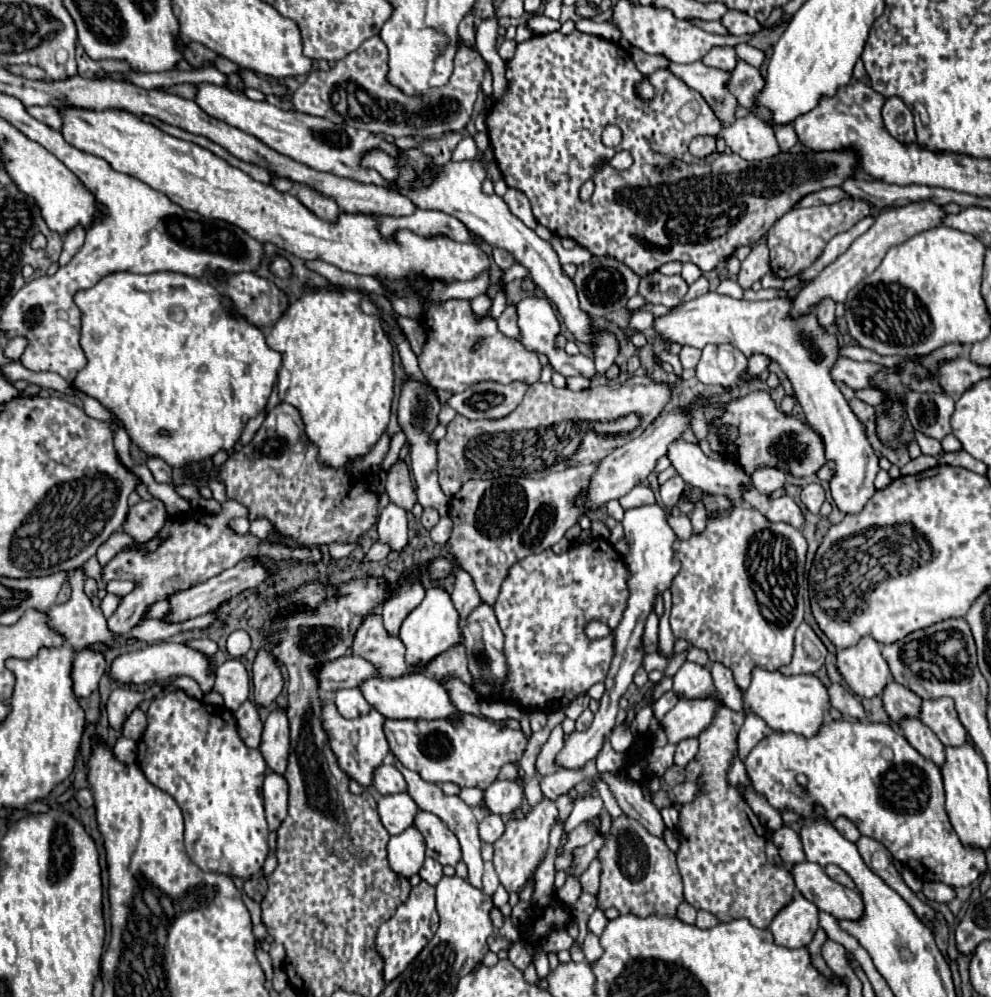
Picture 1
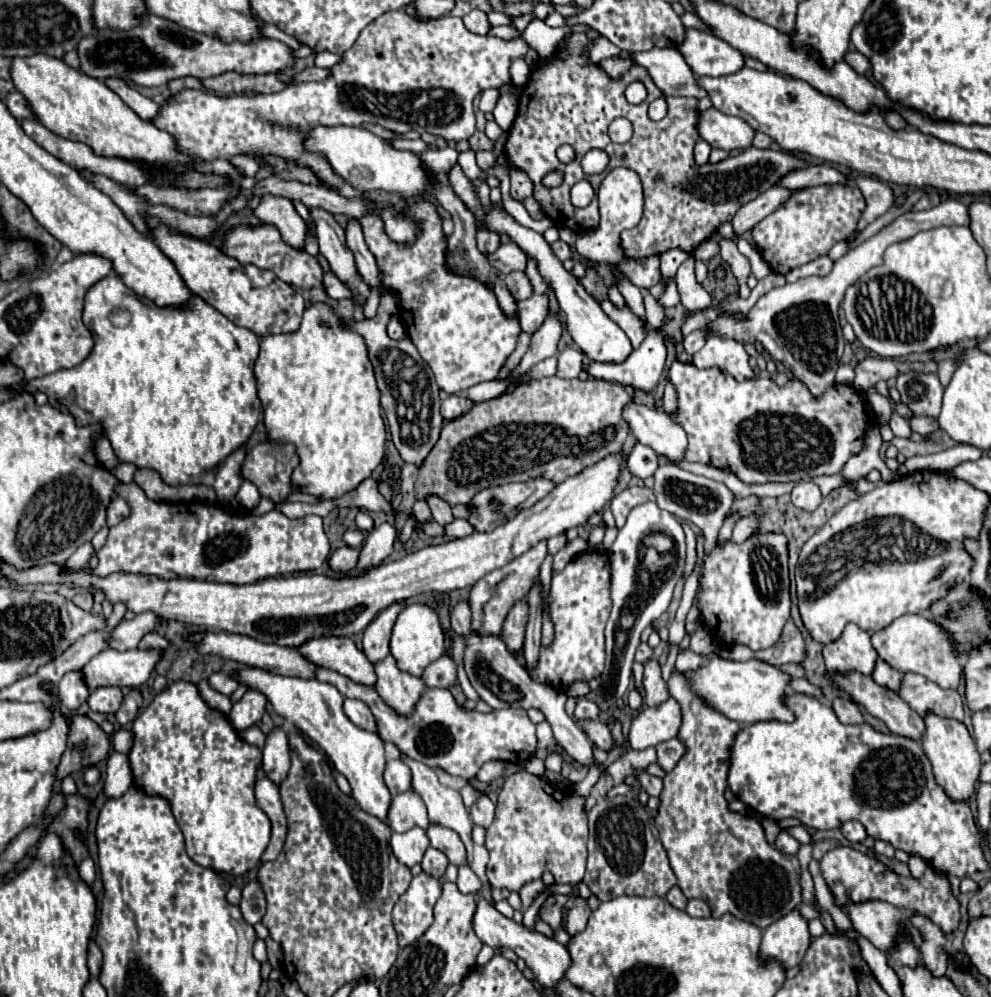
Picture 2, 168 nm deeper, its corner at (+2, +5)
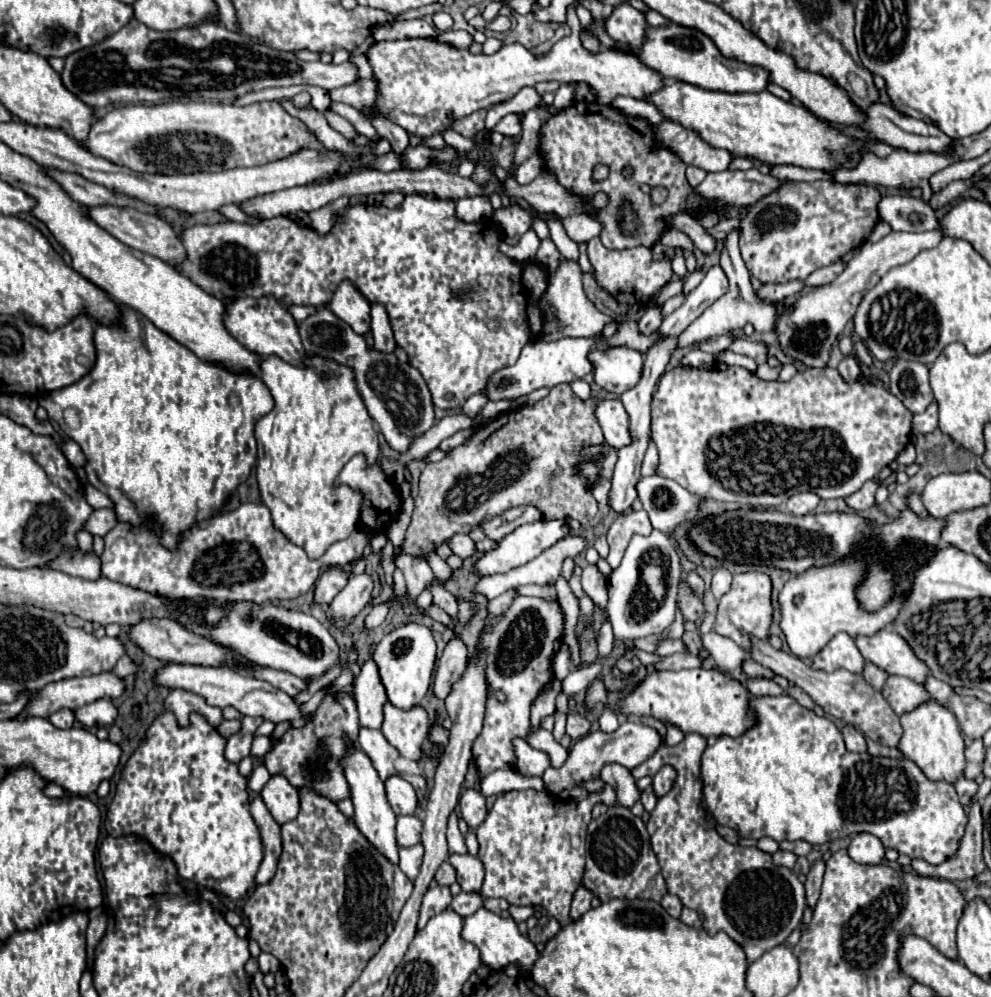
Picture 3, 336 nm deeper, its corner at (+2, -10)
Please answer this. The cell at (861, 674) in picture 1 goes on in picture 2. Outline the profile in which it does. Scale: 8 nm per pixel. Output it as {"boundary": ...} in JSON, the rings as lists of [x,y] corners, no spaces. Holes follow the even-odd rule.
{"boundary":[[[848,623],[836,641],[824,645],[822,657],[828,671],[858,671],[870,675],[874,671],[878,653],[870,643],[870,633],[862,631],[854,623]]]}

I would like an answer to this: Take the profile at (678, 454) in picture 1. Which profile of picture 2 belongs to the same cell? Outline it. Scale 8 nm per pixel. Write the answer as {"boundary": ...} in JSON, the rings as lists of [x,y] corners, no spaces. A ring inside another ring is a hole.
{"boundary":[[[630,401],[624,405],[624,421],[636,441],[652,447],[658,455],[666,455],[670,461],[680,461],[686,451],[686,433],[668,415],[648,409],[646,405]]]}

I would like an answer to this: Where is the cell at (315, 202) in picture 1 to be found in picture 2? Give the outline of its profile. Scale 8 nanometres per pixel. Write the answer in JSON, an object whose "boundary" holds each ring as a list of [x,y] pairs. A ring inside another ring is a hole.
{"boundary":[[[310,209],[312,221],[316,223],[316,235],[320,243],[320,253],[328,259],[334,275],[352,291],[352,303],[364,305],[370,297],[370,287],[362,281],[352,251],[346,247],[344,229],[334,221],[334,217],[322,209]]]}

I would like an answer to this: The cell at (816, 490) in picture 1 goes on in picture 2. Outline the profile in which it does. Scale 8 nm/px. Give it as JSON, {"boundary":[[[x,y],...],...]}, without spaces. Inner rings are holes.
{"boundary":[[[802,481],[792,489],[792,503],[804,511],[814,511],[822,501],[820,489],[812,481]]]}

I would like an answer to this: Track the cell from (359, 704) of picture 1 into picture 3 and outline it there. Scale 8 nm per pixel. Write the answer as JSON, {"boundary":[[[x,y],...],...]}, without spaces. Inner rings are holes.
{"boundary":[[[360,728],[360,734],[358,734],[356,742],[368,754],[368,758],[372,760],[372,764],[378,770],[382,780],[396,774],[394,760],[398,758],[398,750],[384,738],[384,734],[380,730]]]}

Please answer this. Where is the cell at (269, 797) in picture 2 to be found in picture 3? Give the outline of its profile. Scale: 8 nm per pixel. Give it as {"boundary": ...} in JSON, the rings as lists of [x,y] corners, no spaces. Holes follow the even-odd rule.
{"boundary":[[[256,796],[250,804],[250,814],[254,822],[260,828],[262,842],[264,842],[264,860],[260,864],[260,870],[256,874],[256,884],[266,884],[274,874],[276,874],[276,864],[282,854],[282,834],[280,834],[280,824],[272,818],[268,812],[266,804],[262,802],[260,796]]]}

